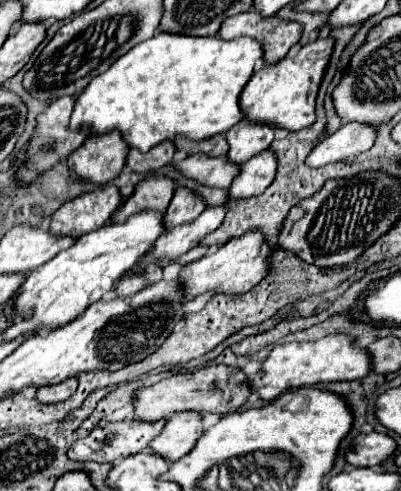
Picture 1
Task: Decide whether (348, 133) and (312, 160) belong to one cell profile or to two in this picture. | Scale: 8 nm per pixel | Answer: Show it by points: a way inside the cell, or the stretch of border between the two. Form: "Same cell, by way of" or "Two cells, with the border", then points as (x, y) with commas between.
Same cell, by way of (331, 151)

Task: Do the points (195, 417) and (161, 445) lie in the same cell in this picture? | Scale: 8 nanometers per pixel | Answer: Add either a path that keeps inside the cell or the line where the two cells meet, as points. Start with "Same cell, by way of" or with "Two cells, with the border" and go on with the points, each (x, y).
Same cell, by way of (168, 444)

